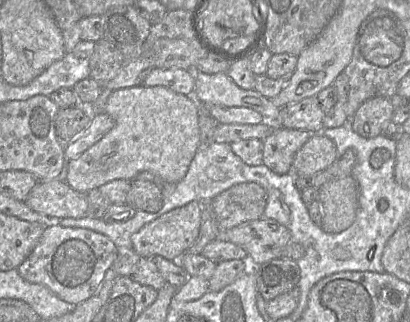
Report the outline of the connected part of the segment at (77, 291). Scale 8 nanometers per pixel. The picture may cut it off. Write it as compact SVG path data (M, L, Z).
M58 221L45 225L42 237L17 268L19 275L28 282L47 287L63 301L78 305L97 292L119 249L105 235L89 229L64 227Z

